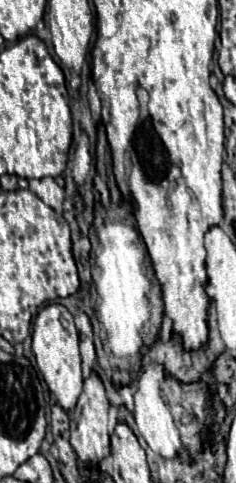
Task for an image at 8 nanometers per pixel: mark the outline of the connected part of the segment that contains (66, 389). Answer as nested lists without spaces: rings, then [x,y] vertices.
[[[62,304],[46,306],[36,316],[32,330],[32,350],[36,357],[36,365],[40,368],[50,392],[56,396],[58,406],[66,412],[72,412],[80,394],[82,394],[82,368],[80,368],[80,350],[78,350],[78,330],[74,326],[72,314]]]

